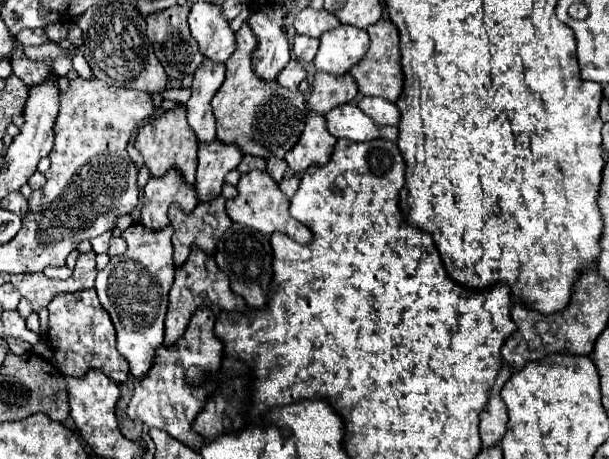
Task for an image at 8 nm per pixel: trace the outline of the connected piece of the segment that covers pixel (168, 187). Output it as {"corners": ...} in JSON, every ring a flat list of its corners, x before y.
{"corners":[[169,170,161,178,149,178,143,188,143,208,141,208,141,224,153,230,159,230,169,224,167,208,171,204,179,204,183,212,191,212,197,200,197,192,193,186,185,186,185,178,177,174,177,170]]}

